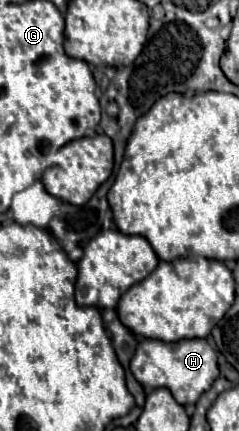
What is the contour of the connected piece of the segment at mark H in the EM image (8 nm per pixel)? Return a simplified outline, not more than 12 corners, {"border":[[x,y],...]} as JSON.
{"border":[[142,339],[130,371],[196,403],[218,377],[206,339]]}

